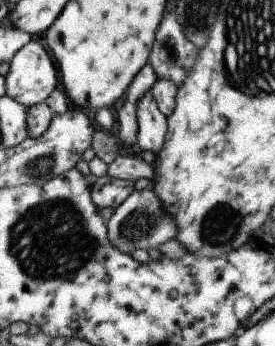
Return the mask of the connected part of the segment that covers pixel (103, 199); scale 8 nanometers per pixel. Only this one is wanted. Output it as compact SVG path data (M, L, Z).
M105 174L91 186L91 192L92 199L99 208L109 207L115 211L131 198L135 192L135 185L131 181Z

